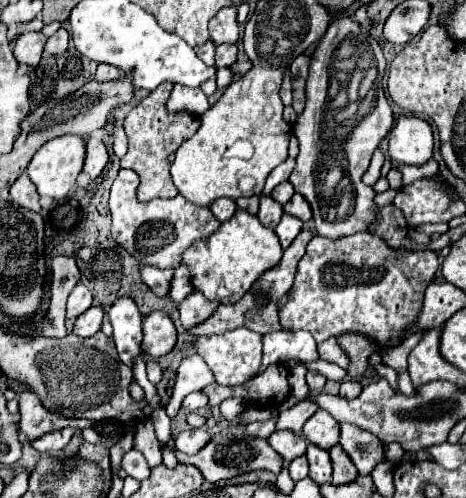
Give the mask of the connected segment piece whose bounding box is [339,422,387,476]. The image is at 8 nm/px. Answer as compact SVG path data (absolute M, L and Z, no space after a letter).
M341 424L341 440L339 444L349 454L353 464L357 466L361 476L369 476L377 464L387 462L383 444L377 436L357 428L355 424Z

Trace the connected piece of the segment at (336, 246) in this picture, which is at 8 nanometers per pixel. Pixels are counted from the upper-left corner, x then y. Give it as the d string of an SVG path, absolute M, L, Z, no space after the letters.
M359 232L337 240L315 234L313 240L307 244L305 256L299 260L293 288L287 292L287 302L279 310L281 330L307 330L313 334L317 344L327 338L353 332L369 336L379 352L389 350L393 346L399 346L405 338L409 338L409 332L405 332L405 328L409 328L409 324L417 320L425 288L433 282L437 268L439 262L435 252L397 250L369 232Z

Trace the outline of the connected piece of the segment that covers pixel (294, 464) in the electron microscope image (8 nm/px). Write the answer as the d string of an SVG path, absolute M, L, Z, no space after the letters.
M299 456L295 460L289 462L289 474L293 478L293 482L309 476L309 466L307 466L307 458L305 456Z

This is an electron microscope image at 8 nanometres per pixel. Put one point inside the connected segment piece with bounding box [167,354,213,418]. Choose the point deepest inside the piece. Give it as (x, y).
(192, 375)

